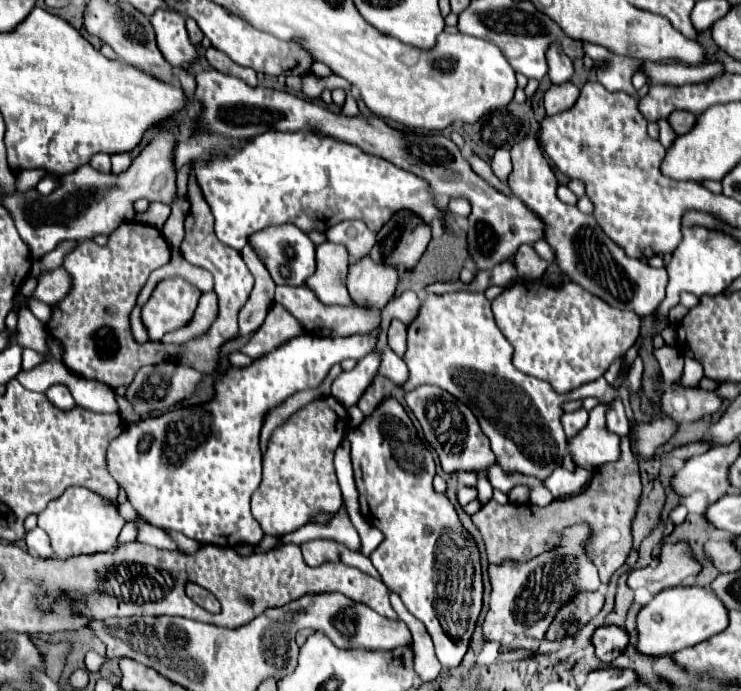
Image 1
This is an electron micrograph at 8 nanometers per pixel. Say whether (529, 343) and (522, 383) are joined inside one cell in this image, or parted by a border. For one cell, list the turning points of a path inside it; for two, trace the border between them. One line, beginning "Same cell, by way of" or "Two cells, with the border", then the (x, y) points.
Two cells, with the border (496, 322), (502, 334), (513, 346), (512, 364), (521, 373), (529, 374), (534, 378), (538, 378), (538, 380), (548, 382), (560, 395)

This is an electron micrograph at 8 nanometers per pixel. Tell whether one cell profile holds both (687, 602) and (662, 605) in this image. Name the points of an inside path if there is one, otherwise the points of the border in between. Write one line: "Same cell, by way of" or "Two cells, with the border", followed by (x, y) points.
Same cell, by way of (676, 609)

